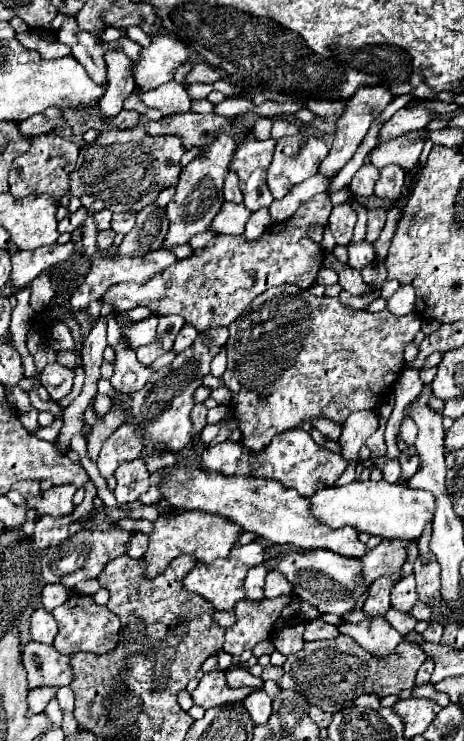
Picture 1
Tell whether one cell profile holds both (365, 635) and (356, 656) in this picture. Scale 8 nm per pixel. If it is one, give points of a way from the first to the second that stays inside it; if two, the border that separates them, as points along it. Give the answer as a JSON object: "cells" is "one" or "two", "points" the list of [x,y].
{"cells":"two","points":[[341,634],[352,637],[352,639],[355,639],[365,650],[368,650],[368,653],[377,656],[377,658],[389,657],[403,640]]}

